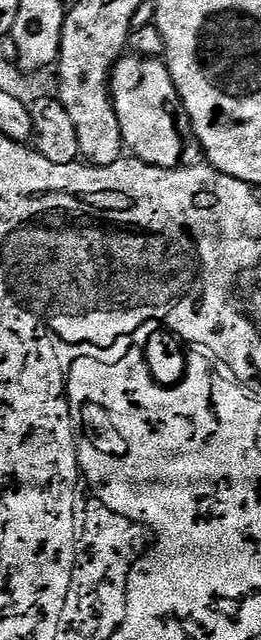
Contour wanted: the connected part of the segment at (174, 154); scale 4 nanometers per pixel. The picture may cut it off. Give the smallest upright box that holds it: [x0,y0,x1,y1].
[109,52,202,170]

